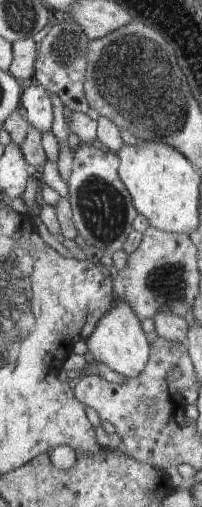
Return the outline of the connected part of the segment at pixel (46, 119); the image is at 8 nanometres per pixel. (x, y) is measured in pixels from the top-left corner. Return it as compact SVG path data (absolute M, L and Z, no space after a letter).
M34 80L23 90L22 105L26 109L28 121L37 130L45 134L53 128L55 110L53 110L53 102L51 102L48 88Z

